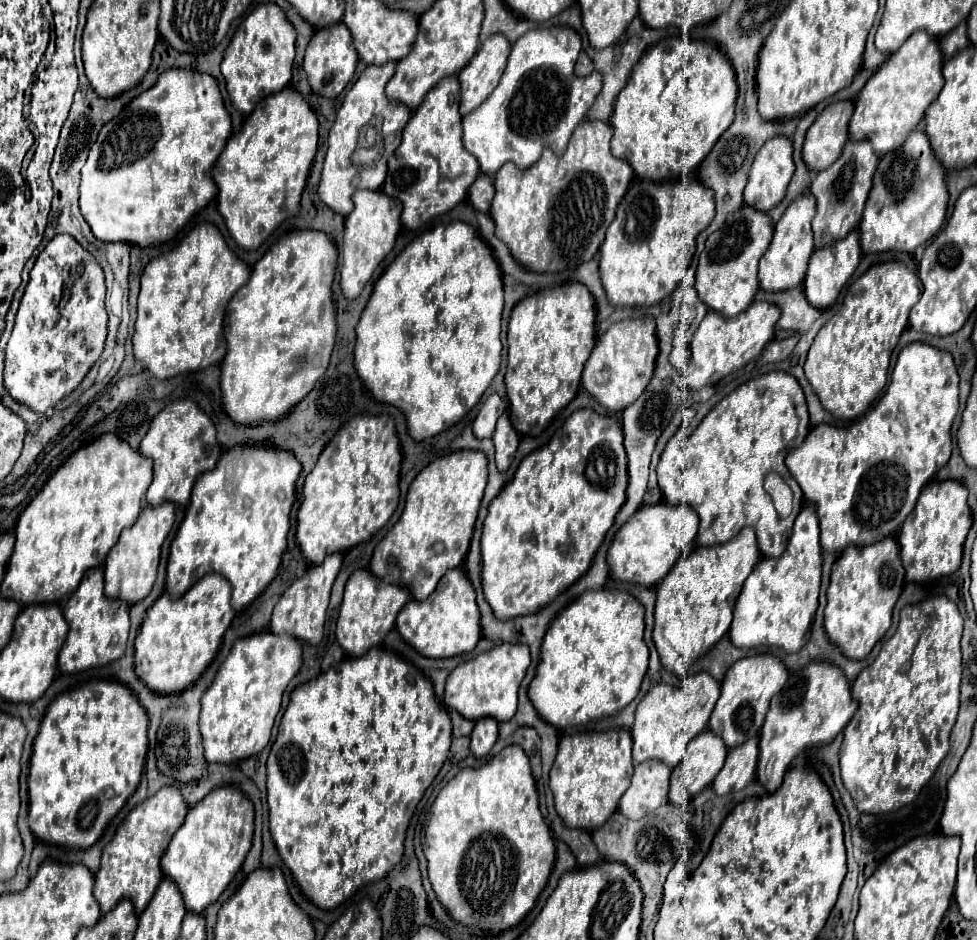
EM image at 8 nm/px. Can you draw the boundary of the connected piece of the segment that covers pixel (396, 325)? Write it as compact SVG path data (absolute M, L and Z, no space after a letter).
M455 221L455 223L447 223L443 227L443 233L437 229L433 229L431 233L423 235L421 239L417 239L415 243L407 245L403 249L403 253L393 261L393 265L379 277L379 281L375 283L373 295L365 307L365 311L361 313L361 319L357 323L357 345L355 345L355 353L353 353L353 363L355 363L355 371L357 375L363 379L365 387L371 391L371 395L377 401L395 405L397 409L403 411L405 421L407 421L407 431L415 441L423 441L427 437L435 437L441 431L449 429L451 425L455 425L467 411L471 411L481 395L485 393L485 389L489 387L491 379L497 375L499 365L501 365L501 313L503 313L503 281L501 281L501 271L489 251L489 247L477 237L475 229L467 223Z

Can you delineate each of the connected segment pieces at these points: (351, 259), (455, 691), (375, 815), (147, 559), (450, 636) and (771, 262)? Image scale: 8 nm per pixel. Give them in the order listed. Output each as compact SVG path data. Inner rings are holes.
M357 191L353 193L355 209L345 219L345 243L343 243L343 265L341 265L341 291L347 299L357 299L371 279L377 265L391 253L397 233L401 229L401 201L387 197L381 191Z
M503 643L475 659L459 665L447 677L443 703L455 709L461 717L477 721L481 717L493 717L497 721L509 721L517 711L517 691L529 667L529 647L519 643Z
M373 647L361 657L347 657L341 663L333 665L327 673L295 687L291 691L291 701L281 717L277 739L271 747L267 759L267 805L269 805L269 831L273 835L275 847L283 863L291 869L295 881L307 899L311 899L321 909L335 909L349 895L353 895L361 885L381 881L401 859L403 859L403 841L409 827L409 821L415 813L417 803L421 801L425 789L441 771L451 745L451 719L447 711L435 701L431 681L411 663L399 659L395 653L385 651L383 647Z
M159 505L159 507L145 507L139 513L139 519L133 527L125 529L117 541L117 545L109 551L105 561L105 597L119 599L129 605L139 603L145 599L157 579L157 567L161 559L161 545L171 531L175 521L175 505Z
M457 567L447 571L441 577L437 589L425 601L411 599L405 605L405 609L401 609L401 613L397 615L395 627L401 633L401 637L423 657L449 659L473 651L477 641L481 639L479 607L475 603L473 587L469 585L469 579L465 577L463 569Z
M805 195L805 197L795 199L787 207L783 217L775 223L773 241L771 241L767 253L759 261L759 287L763 291L769 291L769 293L789 291L789 289L795 289L803 283L805 273L807 273L807 265L809 265L809 257L815 251L813 249L813 231L811 231L813 217L815 217L813 195Z

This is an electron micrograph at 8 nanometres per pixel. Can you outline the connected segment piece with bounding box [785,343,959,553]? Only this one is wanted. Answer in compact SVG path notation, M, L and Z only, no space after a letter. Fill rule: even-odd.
M925 343L903 347L891 375L891 383L879 403L849 427L817 425L797 449L785 457L791 477L803 489L809 503L817 507L821 519L821 549L841 553L849 545L871 545L893 535L905 517L913 511L921 489L949 461L953 451L951 425L959 409L959 375L951 353Z

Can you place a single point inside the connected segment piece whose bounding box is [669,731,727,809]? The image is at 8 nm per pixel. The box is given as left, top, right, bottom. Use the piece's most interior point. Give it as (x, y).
(706, 754)

